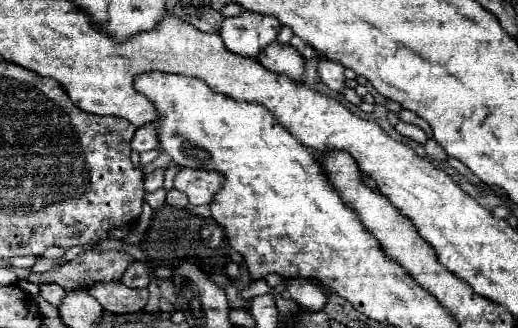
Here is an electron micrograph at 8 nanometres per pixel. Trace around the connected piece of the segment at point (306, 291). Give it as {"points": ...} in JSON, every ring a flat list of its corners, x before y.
{"points":[[286,279,286,289,292,297,292,301,296,301,298,305,310,309,310,311,322,311,324,303,328,301,326,293,322,293,322,289,318,285,314,285,310,279]]}

